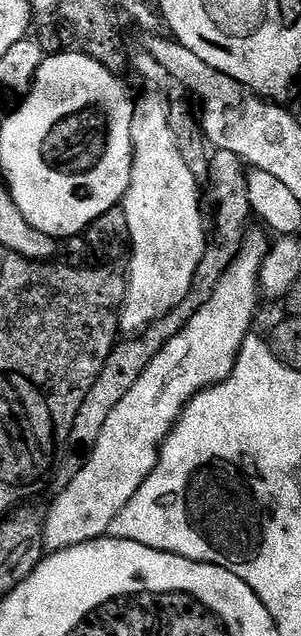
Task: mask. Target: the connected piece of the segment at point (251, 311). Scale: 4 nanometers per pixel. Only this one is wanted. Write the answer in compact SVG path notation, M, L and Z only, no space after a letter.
M252 229L245 234L238 257L218 281L210 301L206 301L206 305L190 317L182 333L171 339L158 357L146 365L146 373L134 381L130 393L118 401L114 413L110 413L106 425L102 425L98 445L94 445L86 465L46 511L44 546L49 552L107 536L118 513L122 513L130 497L138 493L155 469L160 445L172 432L187 403L199 391L221 383L234 369L240 346L253 330L256 306L262 300L260 270L268 256L270 239L260 231Z

